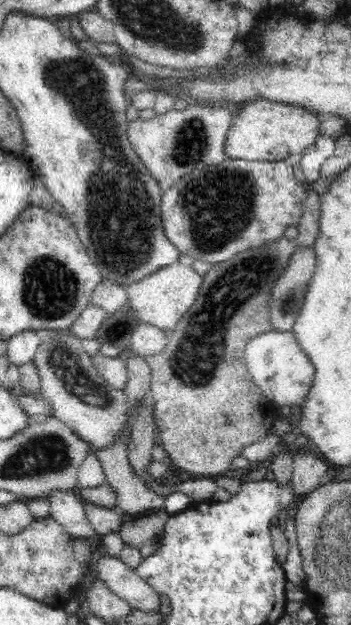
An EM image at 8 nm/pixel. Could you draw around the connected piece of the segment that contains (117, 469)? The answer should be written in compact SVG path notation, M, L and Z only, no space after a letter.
M125 428L121 440L113 448L94 451L94 455L103 471L104 480L117 491L117 509L134 518L135 514L147 510L163 510L166 497L147 489L144 476L133 471L127 452L130 428Z

